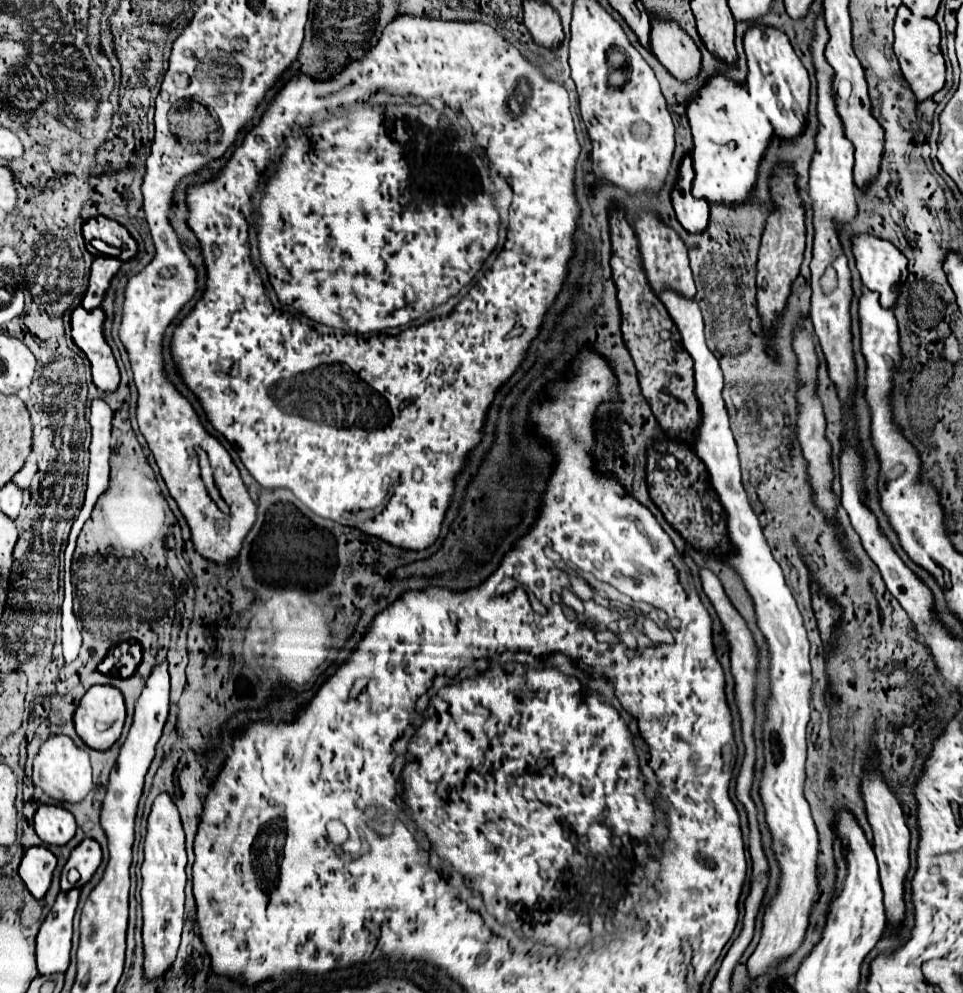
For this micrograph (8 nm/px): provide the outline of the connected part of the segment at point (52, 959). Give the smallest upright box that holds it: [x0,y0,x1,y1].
[37,889,81,975]

